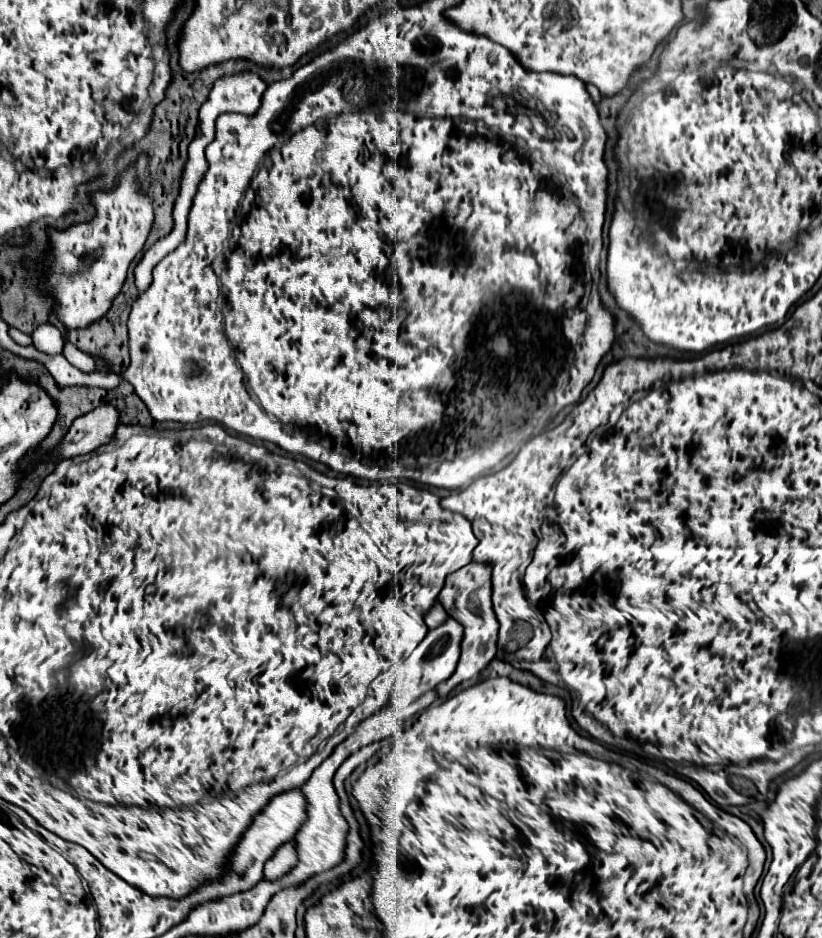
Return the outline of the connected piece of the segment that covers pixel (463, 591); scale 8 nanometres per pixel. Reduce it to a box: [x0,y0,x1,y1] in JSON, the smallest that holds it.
[435,563,499,697]

